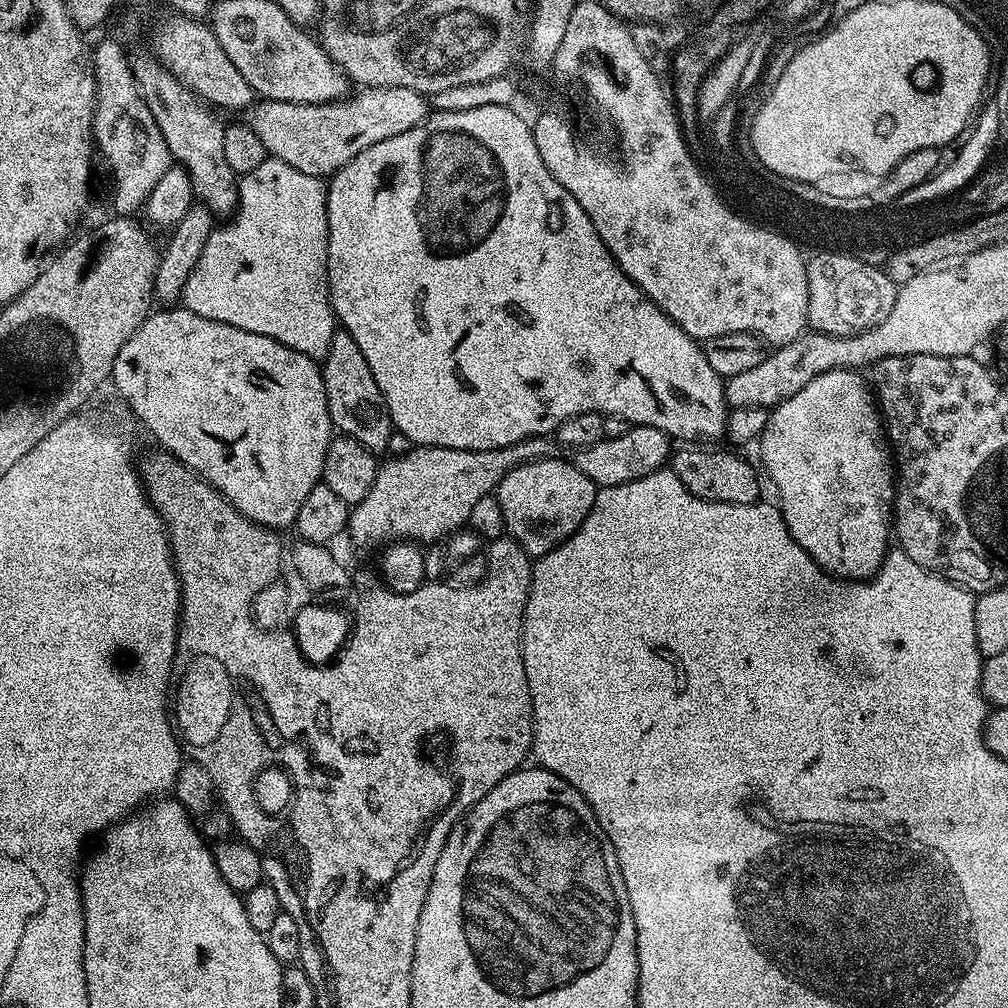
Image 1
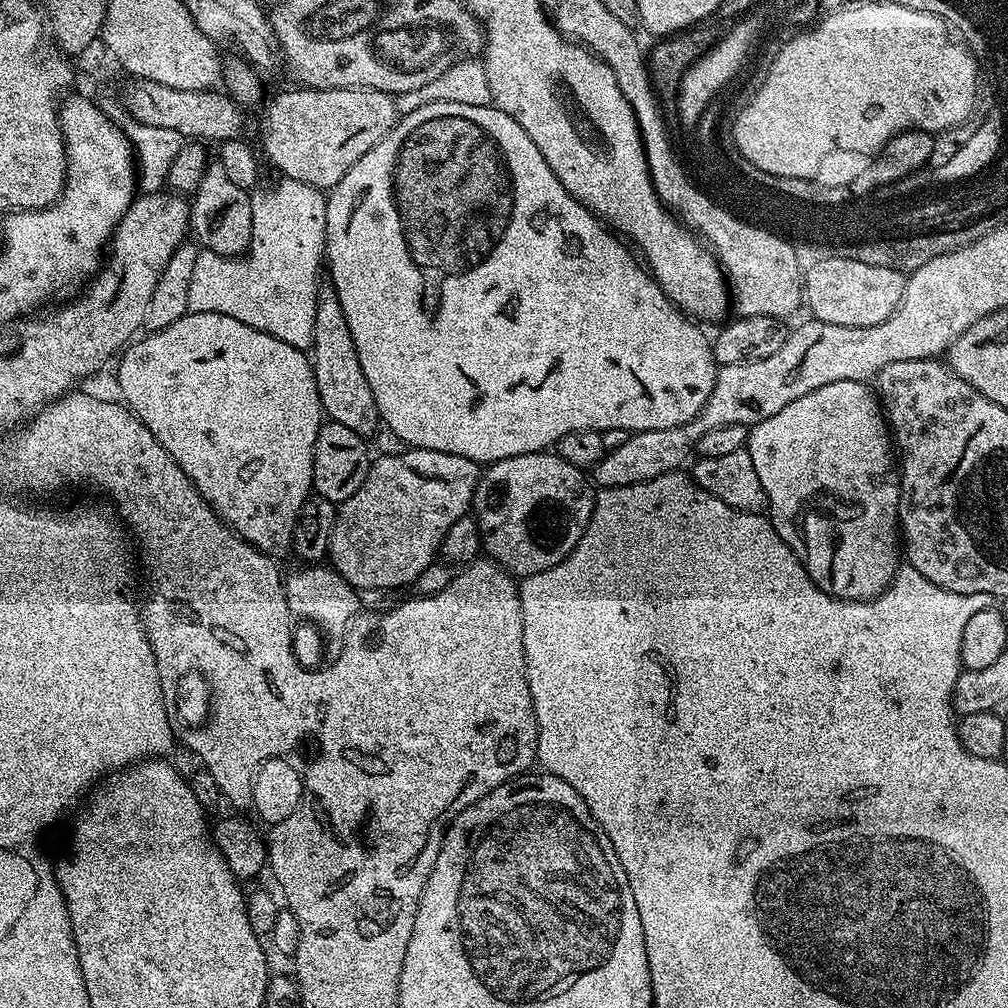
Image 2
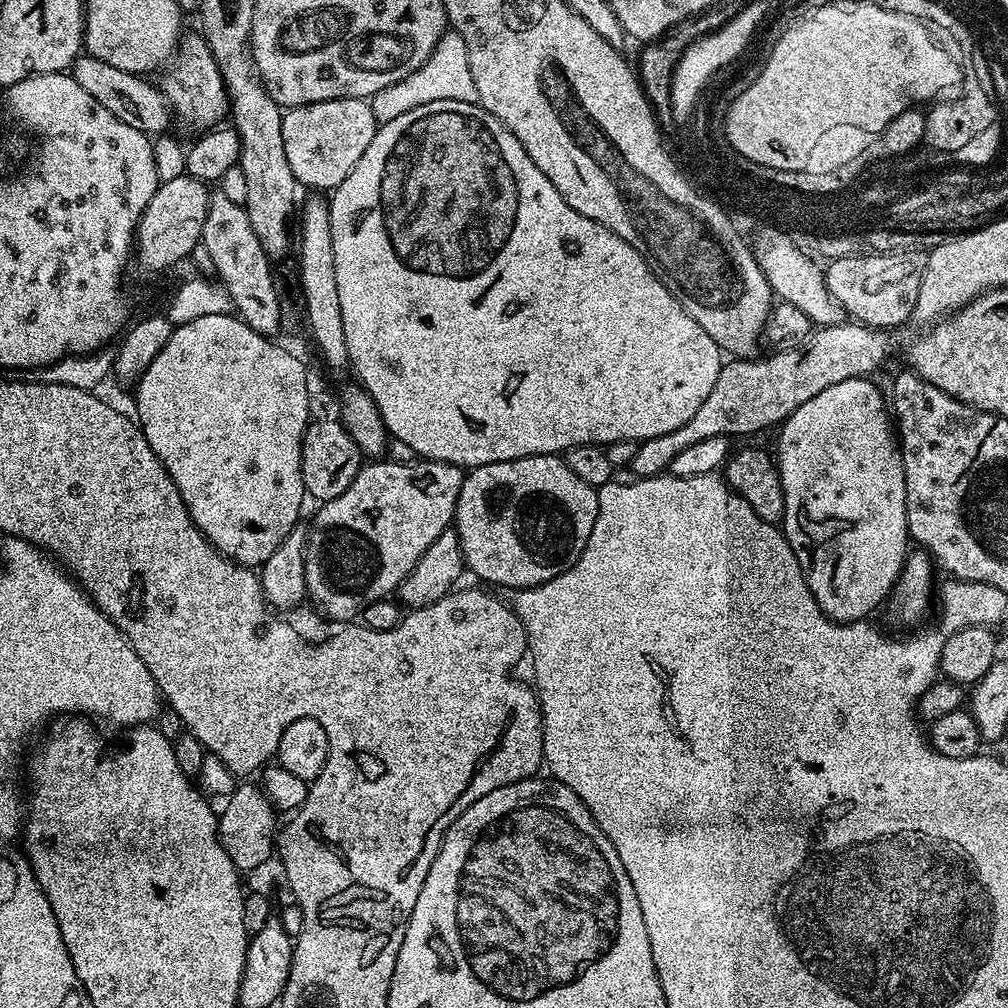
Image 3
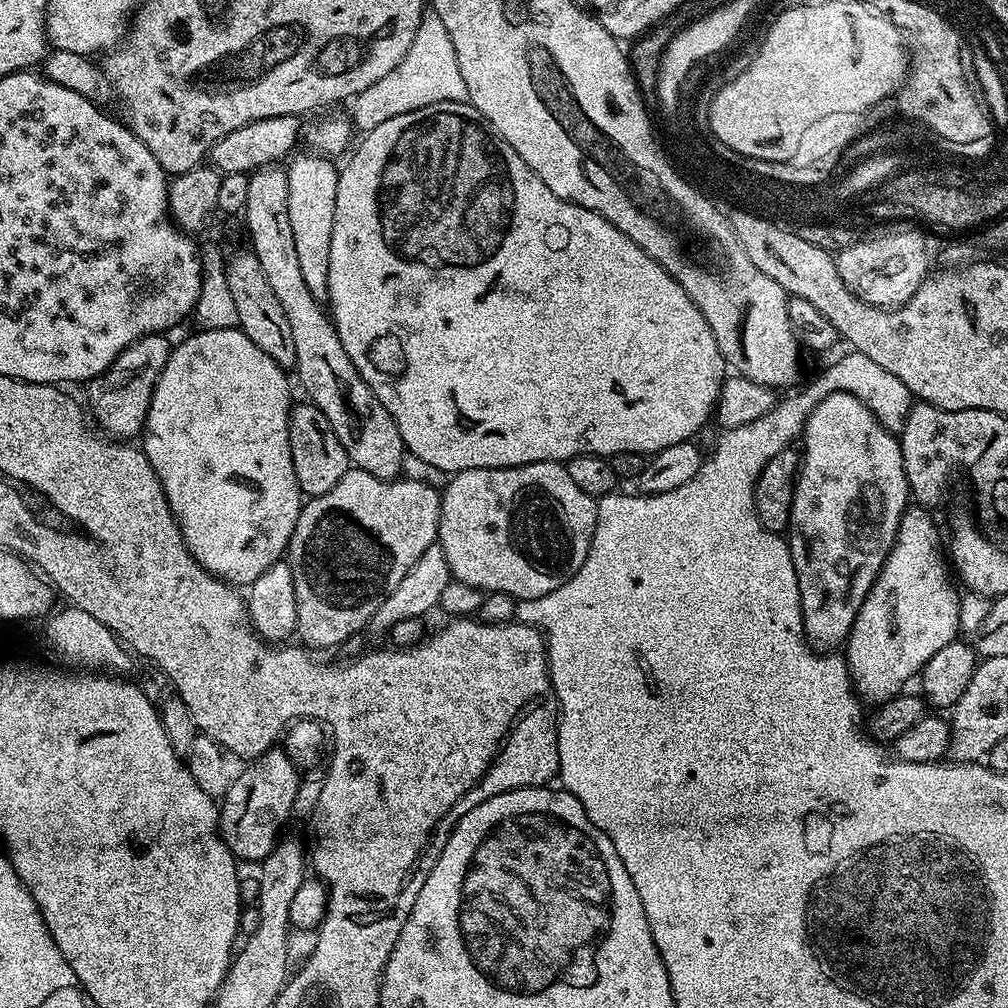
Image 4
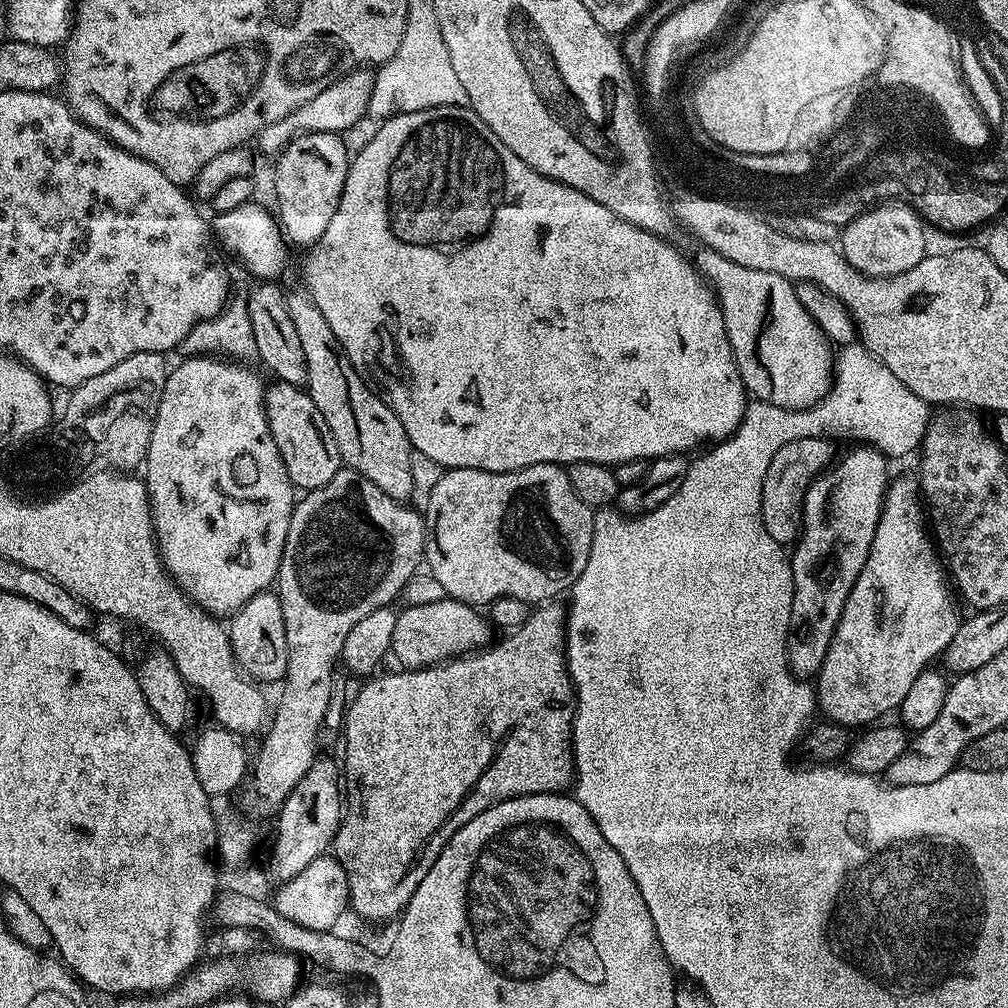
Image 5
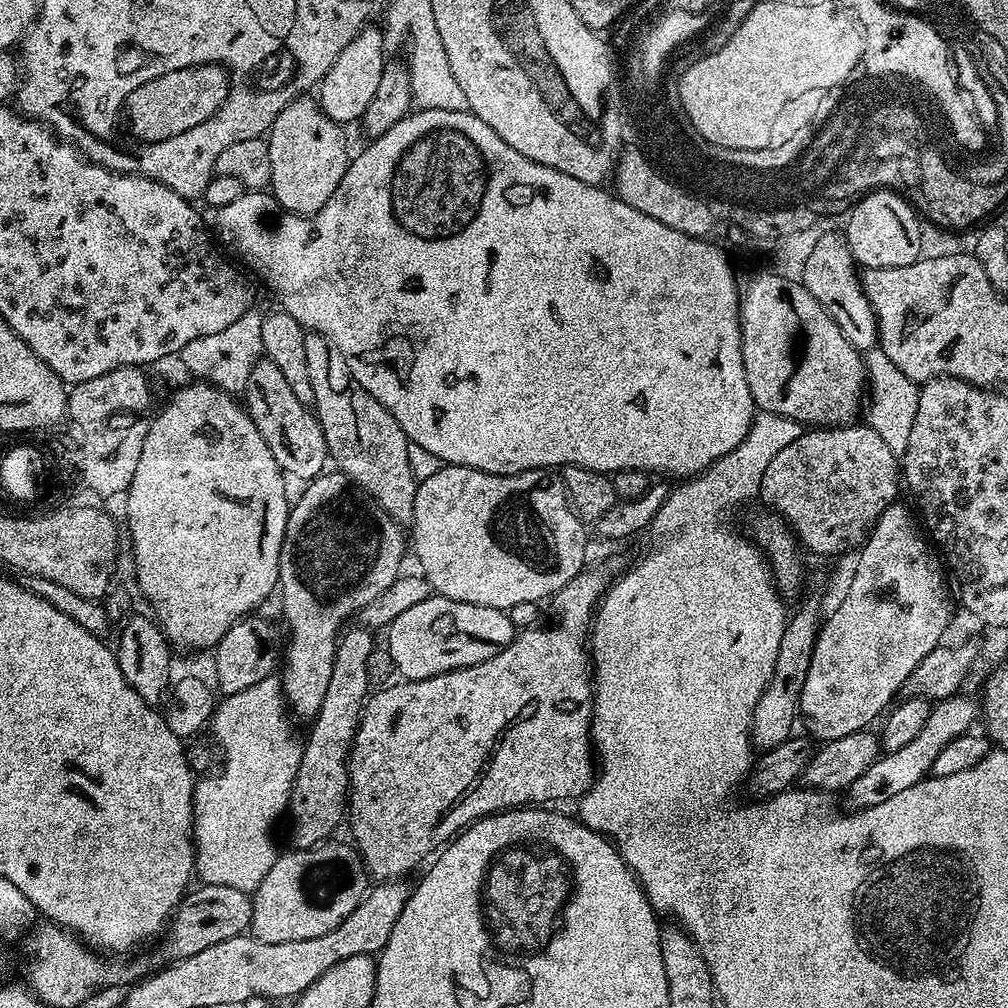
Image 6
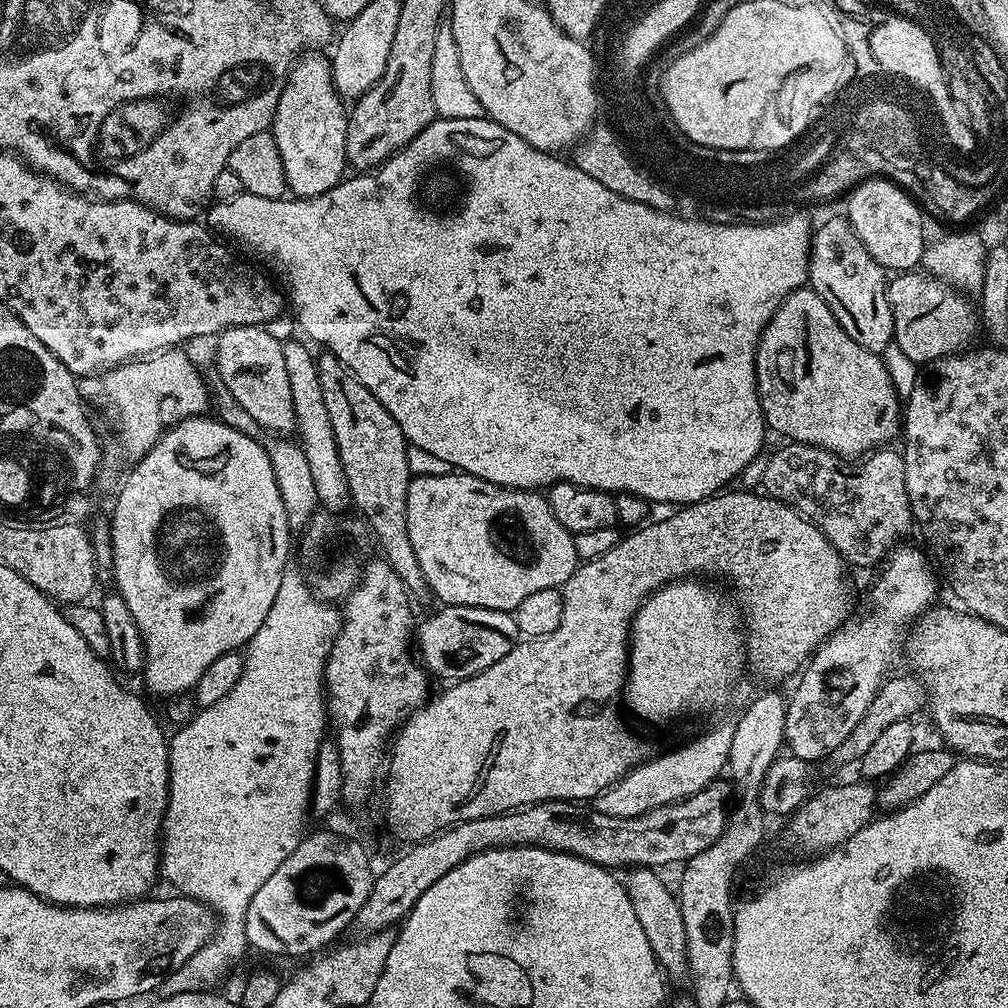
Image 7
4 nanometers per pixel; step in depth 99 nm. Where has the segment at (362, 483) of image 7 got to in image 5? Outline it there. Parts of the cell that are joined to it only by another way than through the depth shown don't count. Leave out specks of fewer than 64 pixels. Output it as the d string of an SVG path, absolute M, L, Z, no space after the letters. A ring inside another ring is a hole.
M289 291L286 299L302 354L306 354L306 391L314 406L318 406L322 418L326 418L326 426L330 426L330 434L334 434L334 442L338 442L341 461L374 482L378 490L390 494L390 498L411 501L412 487L416 484L412 477L414 449L406 430L402 430L402 422L398 422L394 410L390 410L390 406L386 406L386 402L382 402L356 373L338 338L334 338L330 322L326 322L312 297L307 291L299 291Z

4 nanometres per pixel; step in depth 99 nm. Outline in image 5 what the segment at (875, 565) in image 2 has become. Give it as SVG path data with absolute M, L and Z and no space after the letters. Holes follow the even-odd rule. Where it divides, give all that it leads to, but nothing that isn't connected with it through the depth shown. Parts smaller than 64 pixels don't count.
M856 446L839 460L809 484L804 495L802 527L790 552L794 594L788 667L801 678L815 677L830 650L846 598L850 598L850 590L854 590L854 582L858 582L862 566L866 566L890 483L889 457L877 448Z

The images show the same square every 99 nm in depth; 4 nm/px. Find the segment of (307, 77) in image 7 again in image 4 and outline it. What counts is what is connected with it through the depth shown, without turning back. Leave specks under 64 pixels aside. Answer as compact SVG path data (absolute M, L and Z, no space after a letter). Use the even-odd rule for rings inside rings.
M311 150L305 153L305 156L293 155L292 165L287 165L286 168L290 227L294 233L294 247L298 253L298 267L302 270L302 279L309 287L310 294L314 294L316 300L324 302L328 298L330 238L334 234L334 202L340 173L329 157Z

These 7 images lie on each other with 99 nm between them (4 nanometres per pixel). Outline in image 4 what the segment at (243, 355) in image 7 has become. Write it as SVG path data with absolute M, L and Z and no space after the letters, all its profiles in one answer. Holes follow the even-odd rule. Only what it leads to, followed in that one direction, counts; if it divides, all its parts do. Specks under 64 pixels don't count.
M311 402L293 403L292 412L288 416L290 430L290 450L294 458L294 474L298 478L298 486L305 497L326 494L346 474L350 461L342 442L338 442L338 434L334 434L334 426Z

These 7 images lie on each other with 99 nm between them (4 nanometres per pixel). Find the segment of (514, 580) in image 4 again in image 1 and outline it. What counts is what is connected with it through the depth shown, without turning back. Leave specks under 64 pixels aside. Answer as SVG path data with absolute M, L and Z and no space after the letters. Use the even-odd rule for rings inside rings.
M549 458L547 460L531 460L529 464L518 466L510 470L500 479L495 490L498 506L502 506L502 518L507 535L517 540L527 550L529 556L539 558L554 550L564 540L568 540L582 526L586 514L590 514L590 506L594 506L598 486L582 470L578 470L575 463Z

